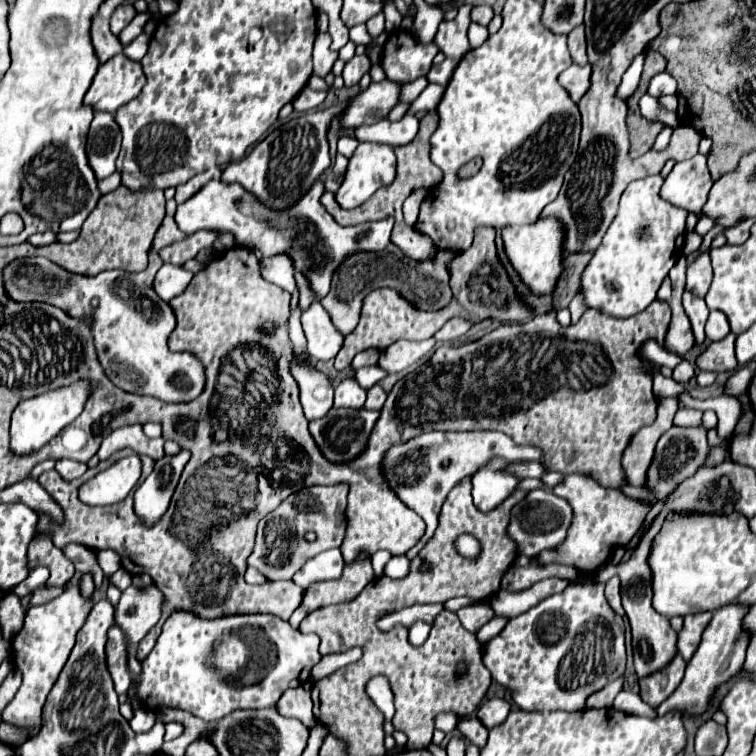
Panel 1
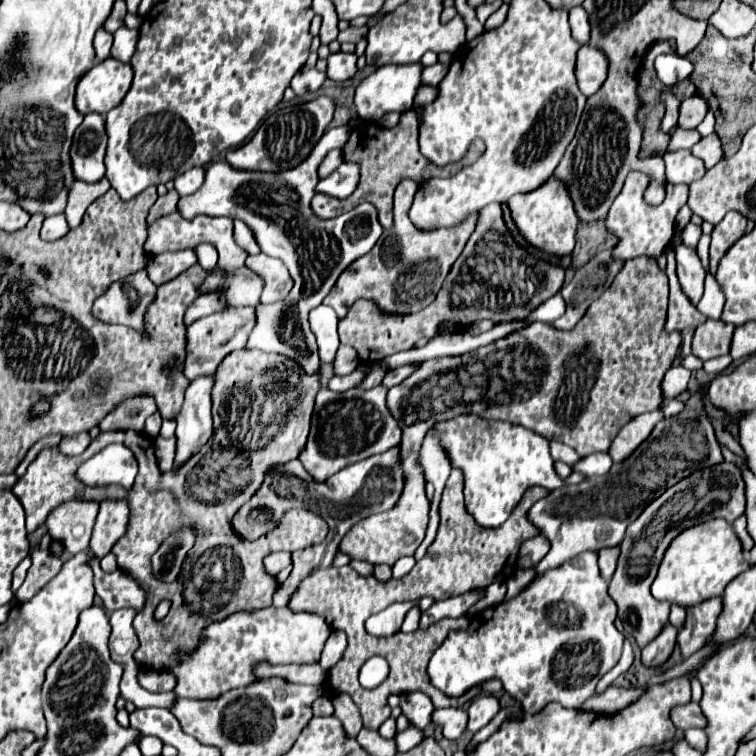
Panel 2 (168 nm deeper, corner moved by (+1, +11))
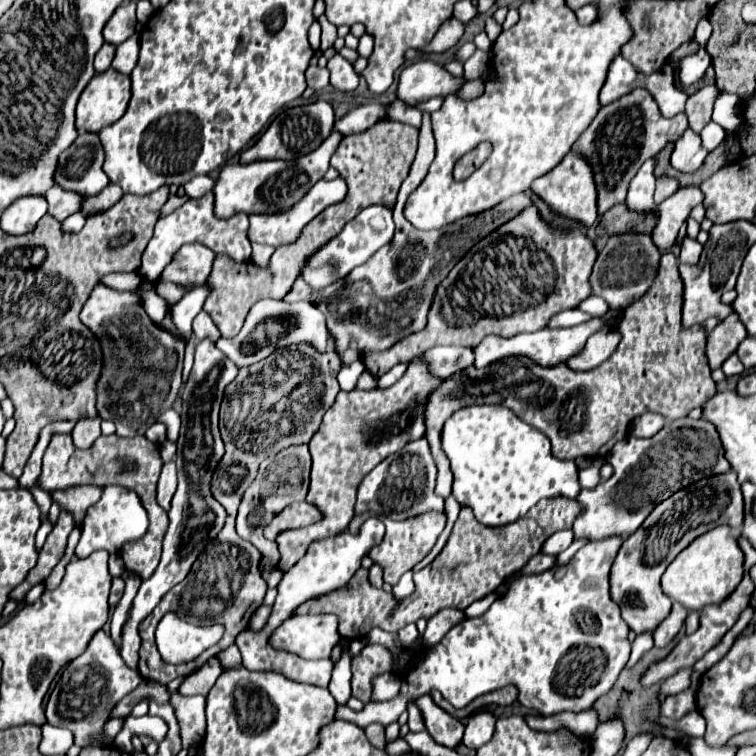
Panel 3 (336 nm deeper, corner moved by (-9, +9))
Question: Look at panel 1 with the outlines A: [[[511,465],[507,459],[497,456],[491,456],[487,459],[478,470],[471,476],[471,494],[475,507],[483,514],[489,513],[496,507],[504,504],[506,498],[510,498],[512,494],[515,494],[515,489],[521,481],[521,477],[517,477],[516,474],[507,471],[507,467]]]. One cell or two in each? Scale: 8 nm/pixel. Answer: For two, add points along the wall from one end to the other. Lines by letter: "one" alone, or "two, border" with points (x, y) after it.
A: one

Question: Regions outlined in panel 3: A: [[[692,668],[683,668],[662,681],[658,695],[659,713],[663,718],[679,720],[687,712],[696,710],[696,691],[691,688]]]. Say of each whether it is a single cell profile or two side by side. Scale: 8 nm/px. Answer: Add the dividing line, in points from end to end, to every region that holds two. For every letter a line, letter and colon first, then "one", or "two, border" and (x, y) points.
A: two, border (690, 687), (677, 693), (670, 693), (659, 701)

